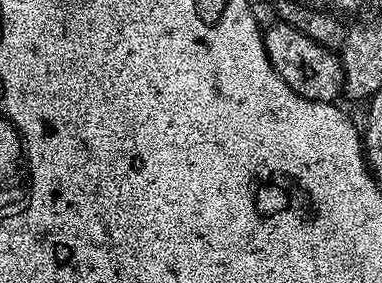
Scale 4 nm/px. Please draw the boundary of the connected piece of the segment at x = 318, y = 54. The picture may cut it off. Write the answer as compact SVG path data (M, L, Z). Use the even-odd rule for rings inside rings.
M276 21L265 28L262 40L270 58L270 64L296 93L321 103L333 103L339 98L337 95L343 94L342 61L331 48L312 41L312 37L300 33L300 29L281 21Z

